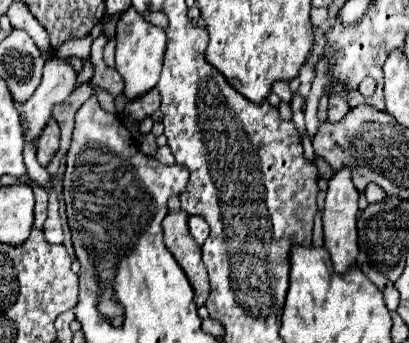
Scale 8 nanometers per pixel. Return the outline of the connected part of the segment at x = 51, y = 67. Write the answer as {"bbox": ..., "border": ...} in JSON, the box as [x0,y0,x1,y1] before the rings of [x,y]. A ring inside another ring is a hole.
{"bbox":[23,60,77,146],"border":[[[47,60],[37,92],[23,104],[23,118],[27,126],[23,136],[33,146],[37,146],[37,140],[51,118],[53,106],[65,102],[73,92],[75,76],[77,72],[67,64],[67,60]]]}

